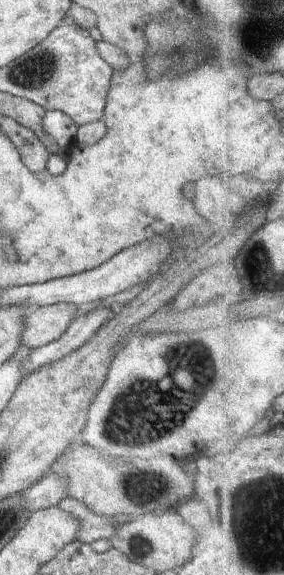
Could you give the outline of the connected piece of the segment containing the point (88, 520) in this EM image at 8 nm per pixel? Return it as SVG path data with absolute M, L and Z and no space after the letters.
M71 497L65 498L59 504L59 508L63 508L65 512L71 512L73 516L77 516L81 520L81 530L79 530L76 539L88 545L91 544L94 538L112 539L120 528L117 524L113 524L111 518L97 516L85 504L79 504L79 500L73 500Z

